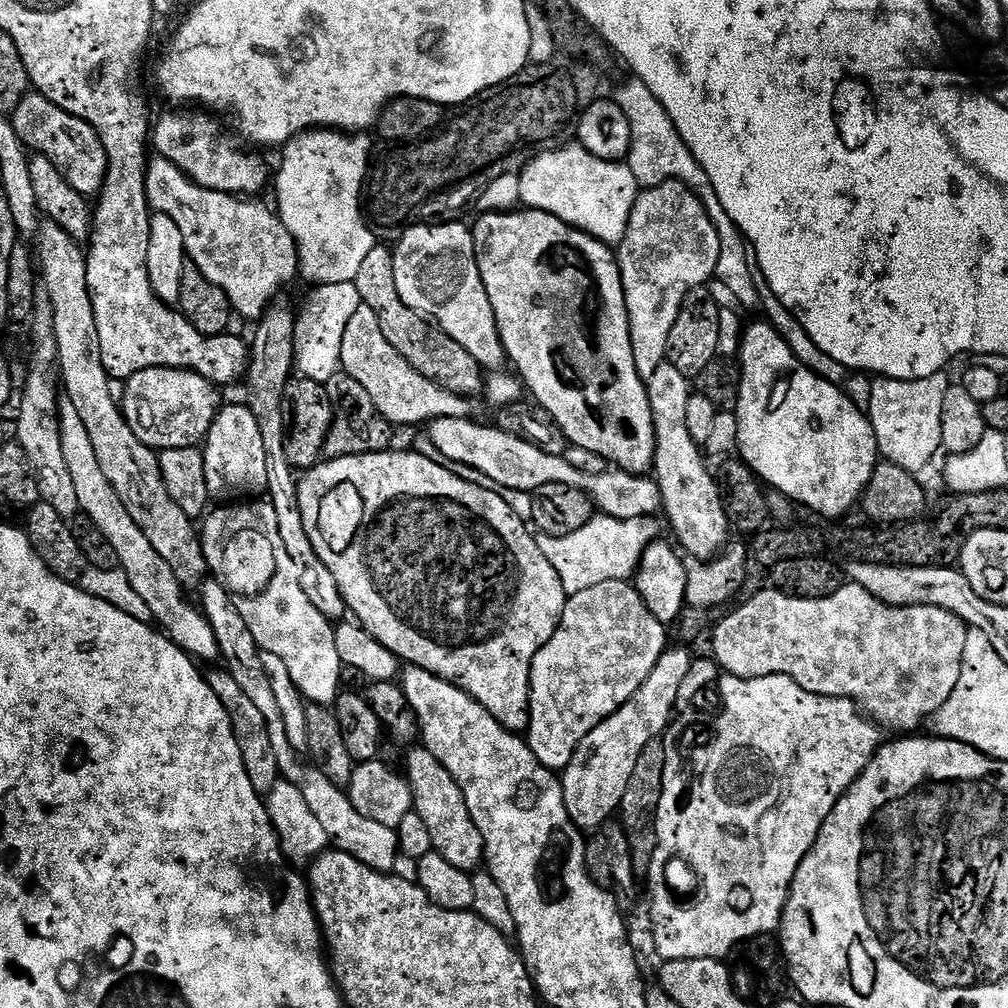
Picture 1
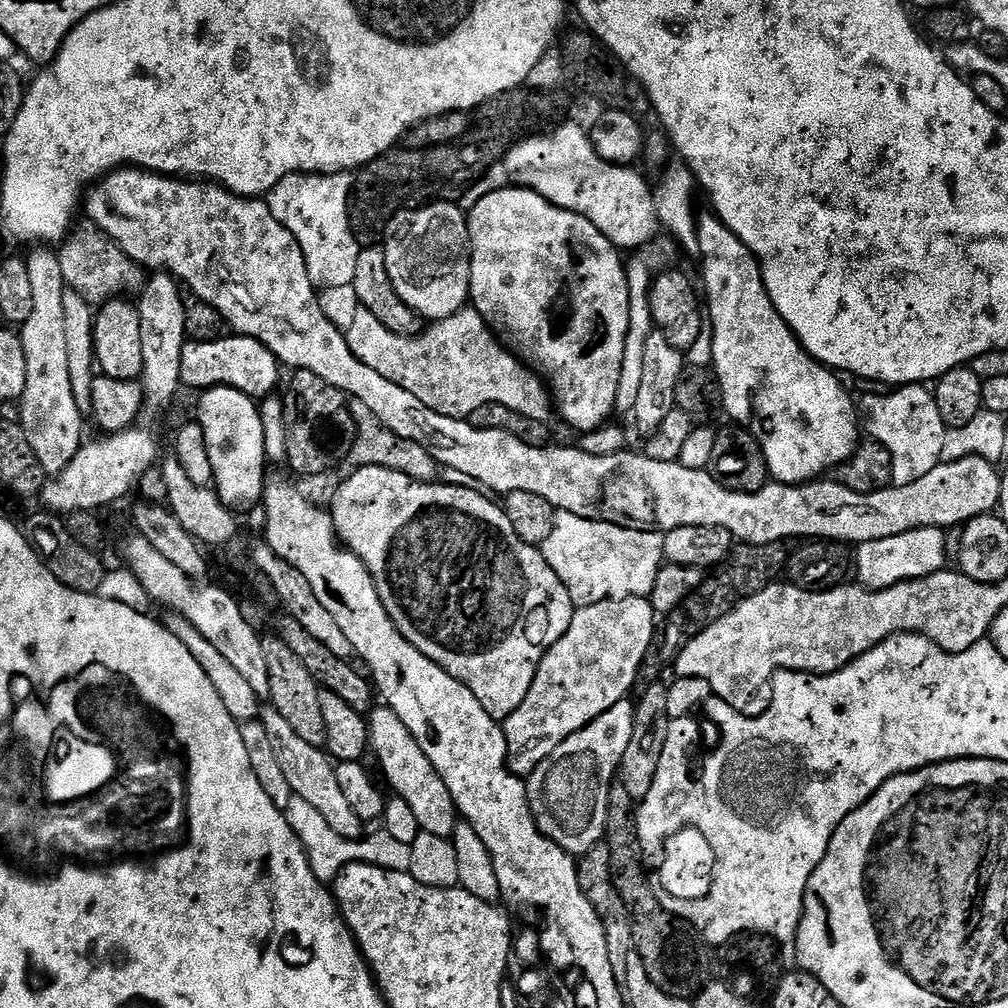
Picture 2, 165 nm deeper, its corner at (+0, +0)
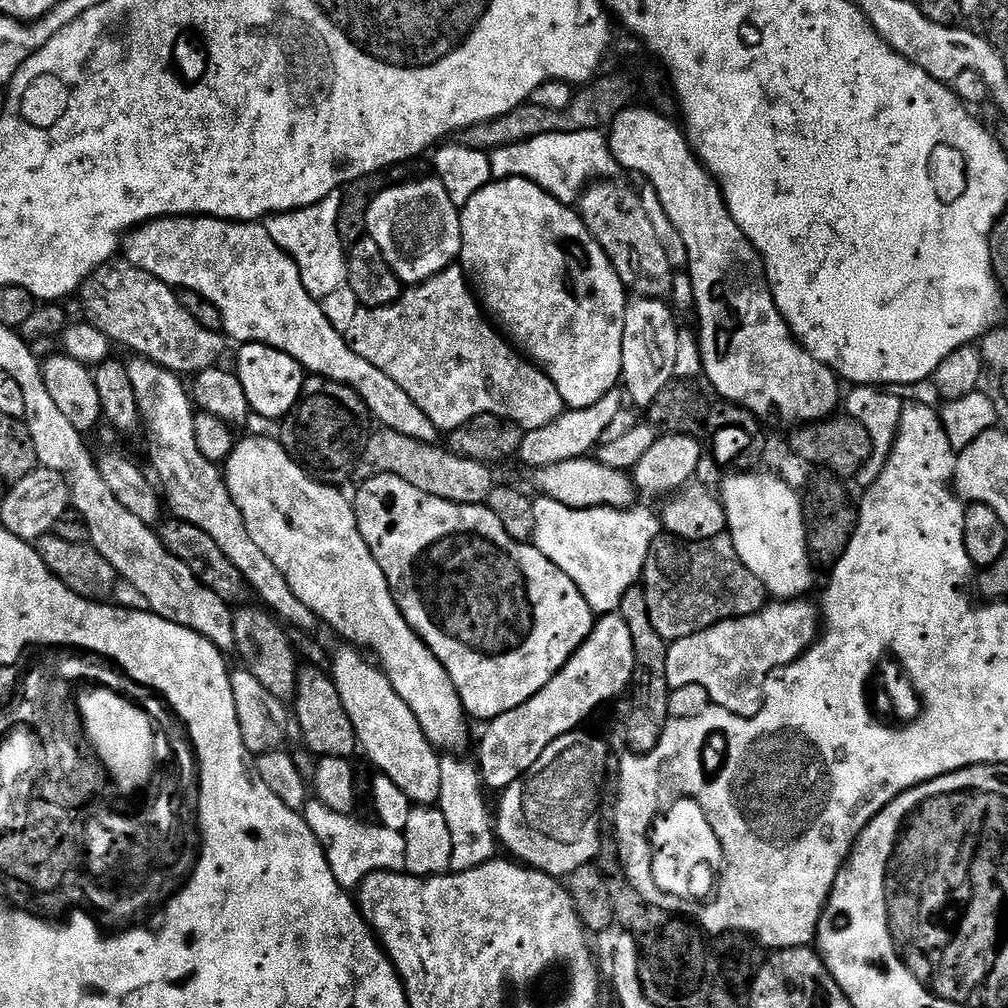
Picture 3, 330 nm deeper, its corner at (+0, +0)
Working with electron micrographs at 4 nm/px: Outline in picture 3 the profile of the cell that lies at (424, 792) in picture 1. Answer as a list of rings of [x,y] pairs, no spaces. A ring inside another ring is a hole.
[[[344,646],[344,649],[333,658],[332,668],[330,667],[338,698],[356,731],[357,745],[368,755],[369,762],[376,767],[375,771],[390,778],[390,782],[394,782],[394,786],[398,786],[398,790],[402,790],[402,794],[406,794],[406,798],[412,801],[413,805],[439,805],[442,794],[441,753],[426,738],[414,710],[410,710],[406,702],[402,702],[402,698],[396,693],[383,671],[375,663],[367,664],[359,654],[361,655],[355,647]]]

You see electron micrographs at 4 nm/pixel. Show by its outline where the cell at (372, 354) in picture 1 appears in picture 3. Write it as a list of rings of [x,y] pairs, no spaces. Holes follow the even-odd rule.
[[[459,266],[442,270],[421,284],[405,287],[393,304],[381,308],[361,306],[350,322],[346,339],[348,348],[354,350],[358,358],[366,358],[370,366],[378,366],[386,378],[394,378],[394,382],[410,394],[418,410],[422,410],[422,414],[444,434],[482,414],[512,420],[519,428],[529,432],[538,430],[538,426],[550,426],[550,422],[566,411],[558,386],[554,386],[544,371],[525,359],[486,319],[464,269]]]

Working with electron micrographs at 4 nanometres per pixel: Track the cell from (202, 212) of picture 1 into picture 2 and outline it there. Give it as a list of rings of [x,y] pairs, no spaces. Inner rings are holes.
[[[125,166],[108,173],[99,186],[89,187],[86,192],[86,208],[87,204],[87,219],[104,230],[133,263],[145,270],[163,270],[171,273],[177,281],[188,283],[192,291],[189,293],[195,299],[214,306],[214,310],[218,310],[225,325],[233,333],[262,342],[281,365],[288,367],[289,364],[292,370],[310,370],[318,374],[318,378],[326,378],[330,386],[342,390],[351,399],[366,402],[366,406],[370,406],[370,410],[374,410],[374,414],[378,414],[378,418],[382,418],[382,422],[386,422],[394,434],[402,434],[402,438],[418,442],[418,446],[425,448],[436,459],[437,465],[460,471],[468,476],[469,481],[489,493],[507,494],[526,490],[530,494],[542,494],[542,498],[546,498],[546,502],[550,502],[553,508],[578,514],[578,518],[635,526],[641,530],[669,532],[678,526],[718,526],[722,530],[730,530],[733,538],[741,544],[779,544],[788,540],[811,538],[834,540],[849,546],[894,538],[915,528],[949,530],[955,524],[964,526],[975,516],[991,513],[1000,502],[1000,472],[993,461],[981,456],[967,456],[949,464],[942,462],[930,470],[926,478],[918,478],[918,482],[910,486],[889,486],[870,494],[858,494],[836,478],[817,478],[806,484],[769,482],[757,492],[735,492],[720,485],[711,471],[690,470],[679,462],[658,462],[639,451],[625,450],[606,458],[594,458],[579,446],[526,446],[526,442],[502,430],[478,430],[467,419],[438,414],[422,406],[422,402],[418,402],[410,390],[394,386],[394,382],[382,378],[378,370],[370,370],[366,362],[354,358],[347,335],[339,332],[334,322],[322,314],[318,289],[310,282],[302,246],[294,234],[290,234],[290,230],[286,230],[286,226],[274,218],[267,199],[236,196],[223,184],[201,182],[196,178],[162,176],[158,172]]]

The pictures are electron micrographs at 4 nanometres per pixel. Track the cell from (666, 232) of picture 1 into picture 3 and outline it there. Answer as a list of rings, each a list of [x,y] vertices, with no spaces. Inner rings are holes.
[[[623,391],[607,392],[594,406],[566,410],[550,426],[538,426],[538,430],[525,432],[518,460],[530,467],[530,470],[554,466],[558,462],[578,460],[587,457],[603,441],[606,426],[618,413],[625,411],[626,396]]]

